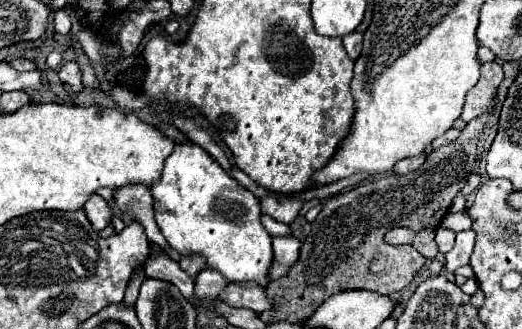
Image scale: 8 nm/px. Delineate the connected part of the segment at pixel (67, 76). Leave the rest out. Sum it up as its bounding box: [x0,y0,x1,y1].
[59,62,83,92]

